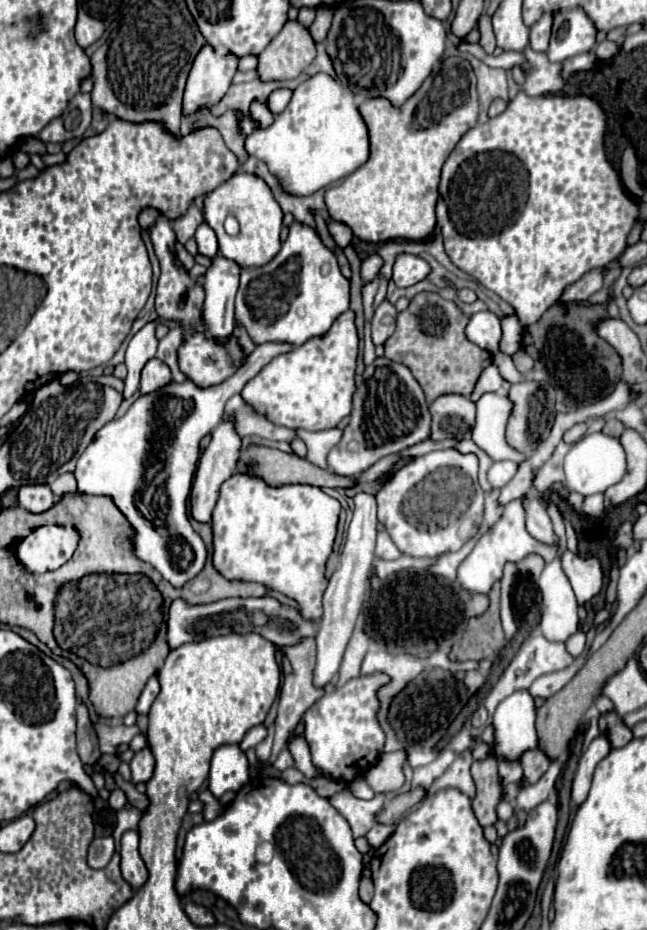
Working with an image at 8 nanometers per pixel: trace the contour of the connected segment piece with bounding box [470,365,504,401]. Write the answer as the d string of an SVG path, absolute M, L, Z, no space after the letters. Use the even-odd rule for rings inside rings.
M494 365L486 367L484 373L482 373L482 377L478 379L478 389L474 391L474 397L470 397L470 399L476 401L478 399L478 393L486 393L486 389L500 389L502 387L502 381L504 379L500 377L500 373L498 373L498 369Z

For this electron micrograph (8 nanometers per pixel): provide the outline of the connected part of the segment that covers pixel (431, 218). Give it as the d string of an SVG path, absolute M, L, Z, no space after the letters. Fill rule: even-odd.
M460 57L442 59L442 63L432 71L424 85L400 107L394 107L388 99L374 97L360 105L360 115L368 125L370 133L370 159L350 173L342 183L326 191L328 215L334 221L346 223L356 237L370 243L380 241L422 241L432 235L436 225L434 207L438 201L440 169L460 137L478 121L478 95L476 77L468 61Z

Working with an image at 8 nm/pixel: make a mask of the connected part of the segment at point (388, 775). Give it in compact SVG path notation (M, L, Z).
M400 751L382 753L378 763L368 769L366 781L376 793L398 791L404 783L404 773L400 769Z

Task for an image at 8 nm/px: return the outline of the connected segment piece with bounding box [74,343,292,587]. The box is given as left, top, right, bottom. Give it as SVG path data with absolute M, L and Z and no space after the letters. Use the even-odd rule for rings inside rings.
M258 345L242 361L238 371L220 385L198 387L194 381L188 379L184 383L170 383L150 395L140 395L122 419L106 423L96 433L94 441L86 447L76 463L74 475L78 481L78 493L114 497L116 505L126 513L130 525L134 525L134 553L142 561L154 565L160 575L174 587L186 585L204 569L206 563L206 545L188 521L188 495L200 457L200 439L208 435L210 429L218 425L218 421L222 421L226 401L234 393L240 393L244 385L252 377L256 377L262 367L268 365L276 355L290 349L292 345ZM160 411L164 411L164 419ZM156 439L168 441L166 449L160 453L160 461L164 463L164 483L150 489L146 479L146 465L154 461L152 453ZM156 489L160 489L160 495L164 495L164 499L158 503L154 501L154 495L158 493Z

